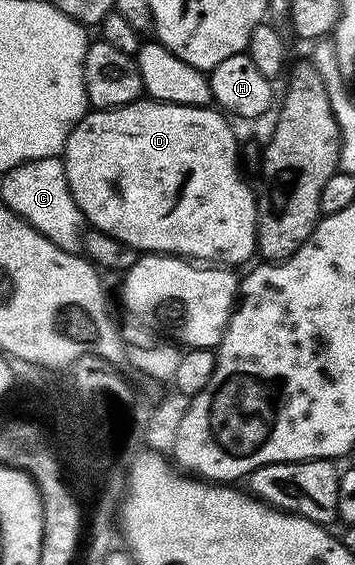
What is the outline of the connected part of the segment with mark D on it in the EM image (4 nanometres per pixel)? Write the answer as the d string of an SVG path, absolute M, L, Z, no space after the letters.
M144 97L137 103L124 107L108 107L106 109L91 109L83 120L70 128L67 133L67 143L61 154L63 168L69 181L69 189L81 209L84 220L94 230L103 231L113 236L117 241L134 247L140 253L162 253L186 257L192 261L210 261L215 265L235 265L243 263L252 254L256 254L255 238L257 237L257 202L256 192L251 192L249 184L243 180L239 172L239 143L235 140L235 131L230 127L228 116L214 106L194 107L193 105L177 105L176 103L161 103L150 97Z

